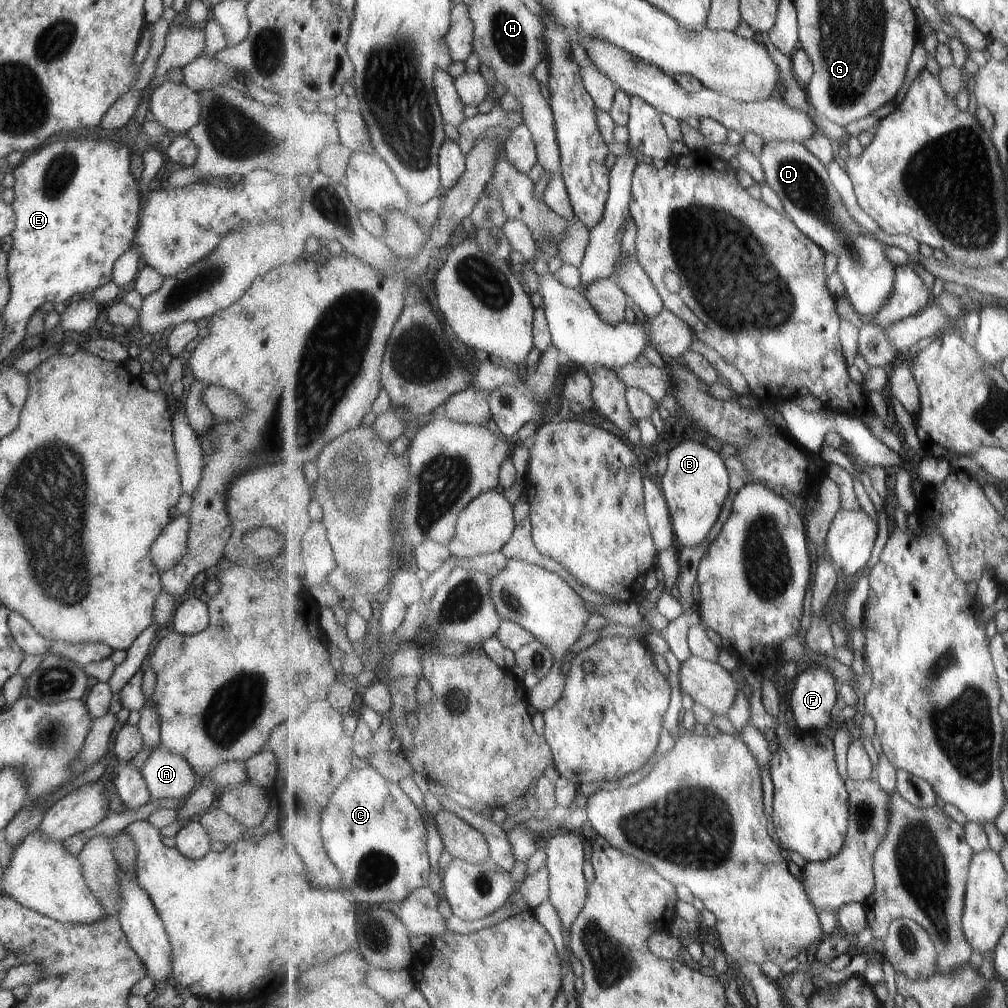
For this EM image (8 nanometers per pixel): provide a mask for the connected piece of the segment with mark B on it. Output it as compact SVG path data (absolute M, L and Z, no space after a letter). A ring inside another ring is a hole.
M686 440L668 453L668 467L662 477L664 492L672 519L678 548L695 548L706 542L719 520L727 500L729 472L723 456L701 442Z

